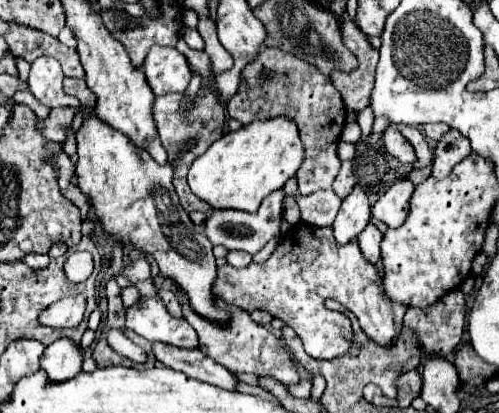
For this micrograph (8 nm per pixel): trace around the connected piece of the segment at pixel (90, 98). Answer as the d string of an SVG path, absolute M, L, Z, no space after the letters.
M64 78L64 90L70 96L76 96L84 106L94 108L96 106L96 98L92 94L92 90L86 86L84 80L76 80L76 78Z

